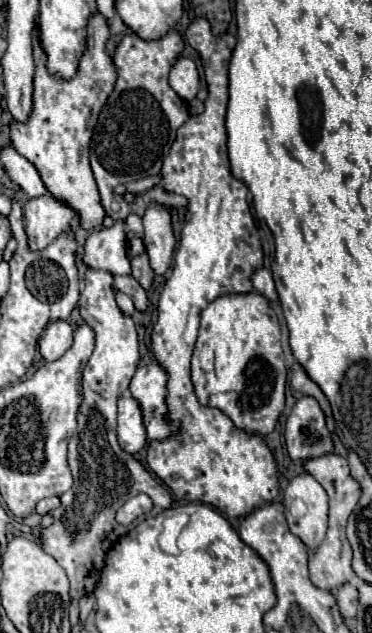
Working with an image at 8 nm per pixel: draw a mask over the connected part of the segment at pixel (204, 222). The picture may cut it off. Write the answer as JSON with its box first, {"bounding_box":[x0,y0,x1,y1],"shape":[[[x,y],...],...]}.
{"bounding_box":[148,21,278,517],"shape":[[[196,21],[186,31],[188,43],[200,53],[208,83],[208,99],[204,101],[206,109],[202,115],[190,117],[176,135],[176,141],[170,147],[168,157],[164,159],[162,167],[162,187],[166,191],[184,195],[188,199],[188,211],[186,211],[186,223],[180,233],[180,245],[174,251],[174,271],[170,279],[166,281],[160,303],[158,303],[158,321],[154,325],[152,333],[152,351],[156,361],[168,371],[168,405],[170,405],[170,419],[180,421],[182,429],[176,437],[166,441],[150,441],[148,443],[148,465],[150,469],[174,491],[178,499],[184,501],[196,501],[196,503],[208,503],[214,509],[218,509],[226,517],[246,517],[262,503],[270,503],[278,497],[278,473],[276,473],[276,461],[266,445],[264,437],[258,433],[248,433],[238,429],[228,415],[224,415],[220,409],[204,407],[198,403],[190,379],[190,357],[194,351],[194,343],[198,337],[198,323],[200,313],[206,309],[210,301],[224,293],[248,293],[252,291],[250,275],[254,269],[264,265],[264,253],[258,229],[254,225],[250,205],[248,205],[248,187],[236,179],[230,171],[228,161],[228,149],[226,149],[226,105],[228,105],[228,63],[236,45],[236,37],[232,33],[224,35],[212,35],[204,33],[204,29],[210,31],[210,27],[204,27]]]}

